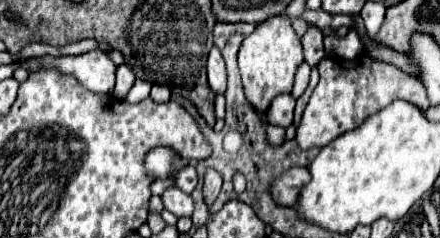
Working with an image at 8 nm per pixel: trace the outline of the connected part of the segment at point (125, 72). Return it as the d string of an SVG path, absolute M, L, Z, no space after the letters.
M121 65L121 67L117 69L117 85L115 85L115 89L113 89L113 95L119 97L119 99L123 99L123 97L129 93L133 81L135 81L135 73L133 73L127 65Z

